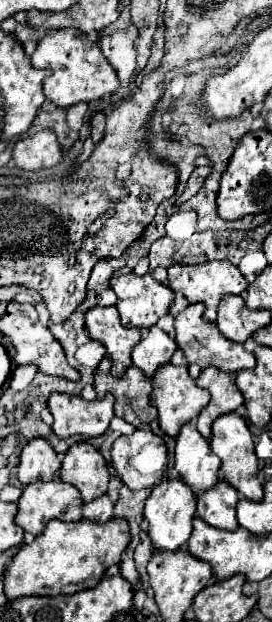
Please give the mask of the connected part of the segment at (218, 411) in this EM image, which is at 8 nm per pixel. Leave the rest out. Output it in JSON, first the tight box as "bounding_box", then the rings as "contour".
{"bounding_box":[197,368,243,438],"contour":[[[205,368],[201,370],[197,384],[211,394],[211,402],[203,408],[203,412],[197,418],[197,430],[203,438],[211,438],[211,426],[215,418],[233,412],[237,406],[243,404],[243,396],[235,386],[235,380],[231,374],[221,372],[217,368]]]}

